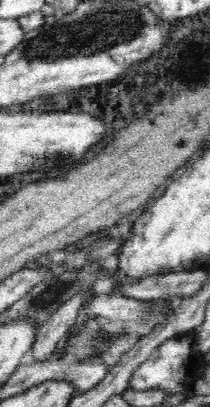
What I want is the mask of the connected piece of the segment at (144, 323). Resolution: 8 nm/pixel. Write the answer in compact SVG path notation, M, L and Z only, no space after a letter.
M106 292L93 295L89 303L82 306L80 319L95 319L104 337L107 337L109 349L101 354L101 357L110 371L121 360L122 355L127 354L129 349L135 348L141 337L152 333L153 329L167 317L167 308L155 306L151 301L133 299L119 294L109 295Z

